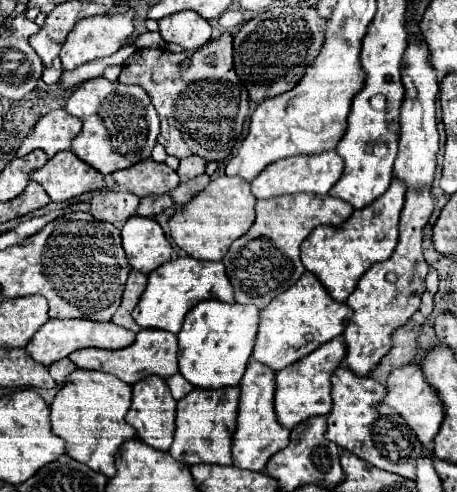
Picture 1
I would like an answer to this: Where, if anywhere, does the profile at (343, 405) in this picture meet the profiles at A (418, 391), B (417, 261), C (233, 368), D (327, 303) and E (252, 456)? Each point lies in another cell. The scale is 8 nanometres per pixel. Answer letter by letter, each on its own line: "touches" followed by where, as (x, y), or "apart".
A: touches (403, 419)
B: touches (355, 372)
C: apart
D: apart
E: apart

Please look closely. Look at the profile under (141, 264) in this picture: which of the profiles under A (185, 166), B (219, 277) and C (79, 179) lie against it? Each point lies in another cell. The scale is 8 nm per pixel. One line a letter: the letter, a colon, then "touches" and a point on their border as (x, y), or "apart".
A: apart
B: touches (159, 266)
C: apart

